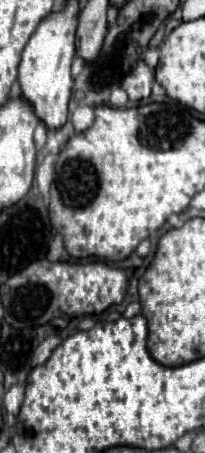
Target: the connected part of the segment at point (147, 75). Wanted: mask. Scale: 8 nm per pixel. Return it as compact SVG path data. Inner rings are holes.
M138 60L138 64L132 68L132 72L122 80L122 88L126 90L128 98L132 102L140 102L150 96L150 88L154 82L154 70L144 64L144 60Z

